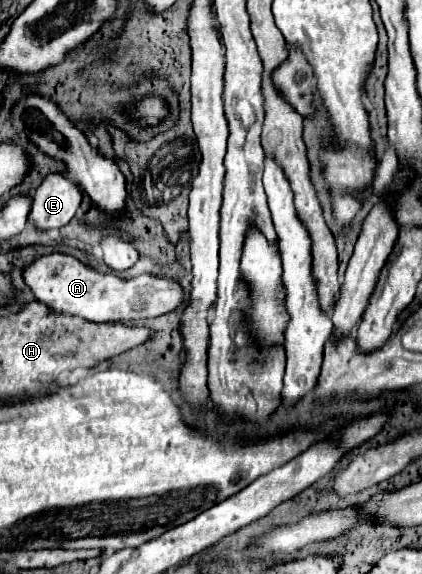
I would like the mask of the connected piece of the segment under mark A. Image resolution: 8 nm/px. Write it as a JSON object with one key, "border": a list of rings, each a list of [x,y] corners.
{"border":[[[47,254],[37,258],[31,266],[25,268],[23,278],[27,282],[27,286],[33,290],[35,298],[39,302],[45,302],[47,306],[51,306],[53,310],[71,314],[71,316],[79,316],[85,320],[93,320],[93,322],[119,322],[119,320],[131,320],[131,318],[155,318],[161,316],[165,312],[171,312],[173,308],[179,306],[181,298],[183,298],[183,290],[179,288],[179,284],[171,282],[171,280],[163,280],[163,278],[155,278],[149,274],[143,274],[139,278],[133,280],[121,280],[113,274],[99,274],[87,266],[83,266],[79,260],[75,260],[73,256],[67,254]]]}

